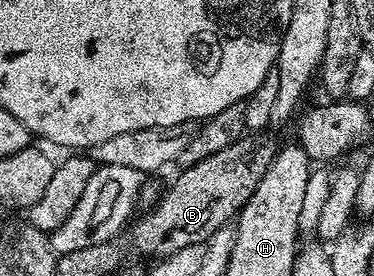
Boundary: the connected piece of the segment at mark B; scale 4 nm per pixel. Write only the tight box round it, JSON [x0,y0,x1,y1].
[134,139,276,259]

